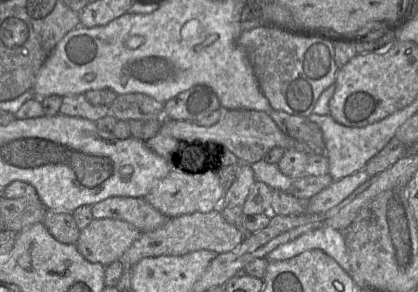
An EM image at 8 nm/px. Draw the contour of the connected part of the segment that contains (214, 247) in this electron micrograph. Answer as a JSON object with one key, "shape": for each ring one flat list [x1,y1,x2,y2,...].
{"shape":[[217,208,210,212,195,212,170,218,162,227,142,233,122,255,120,261,125,266,132,267,146,257,184,255,202,249,217,254,225,253,236,248,243,239,243,231,227,222]]}

